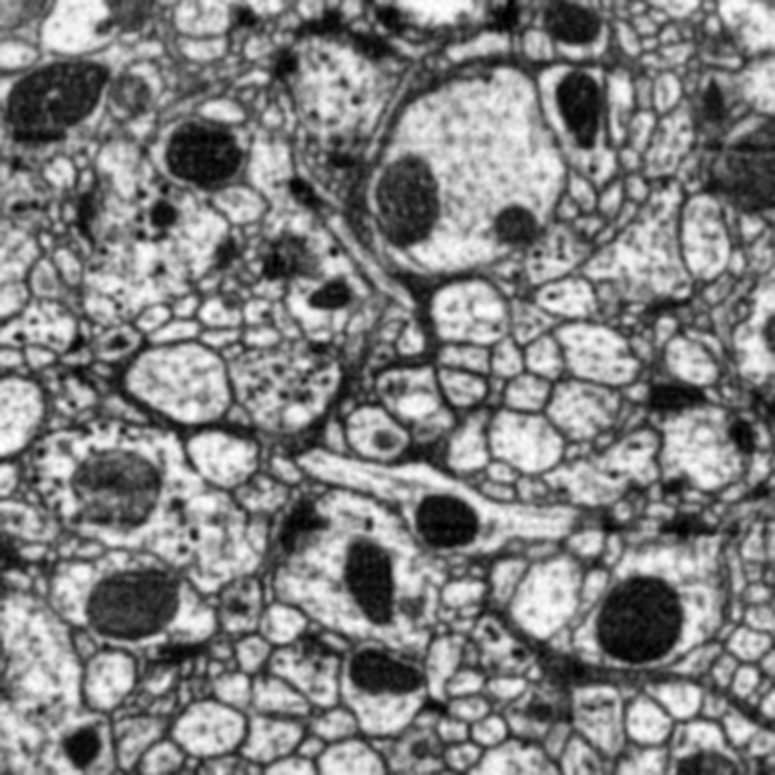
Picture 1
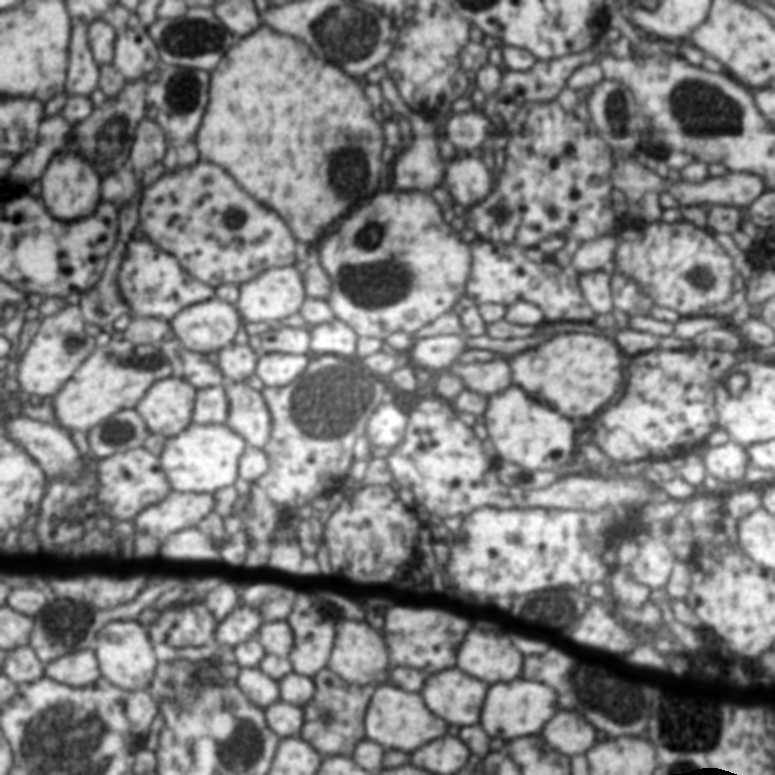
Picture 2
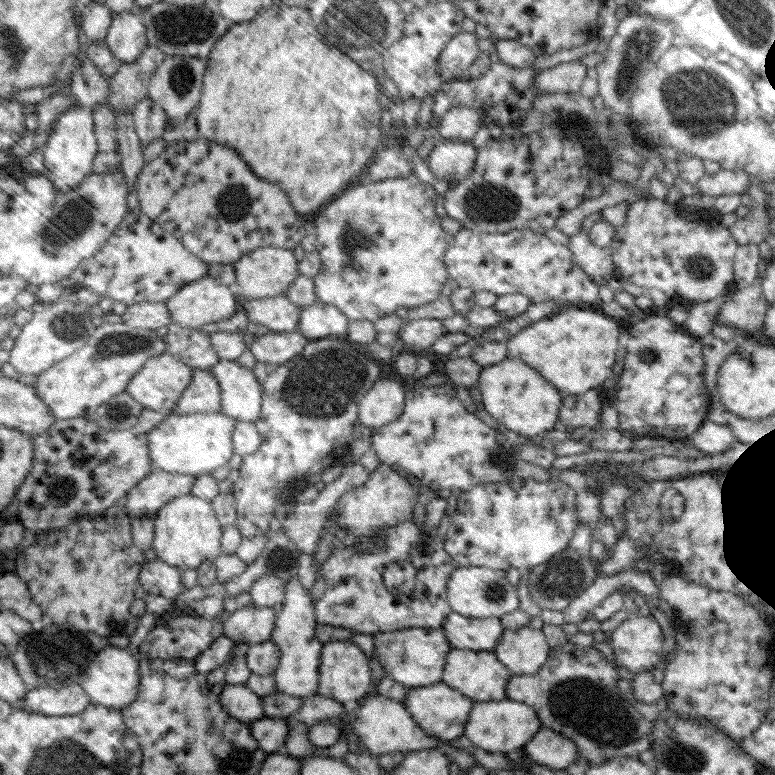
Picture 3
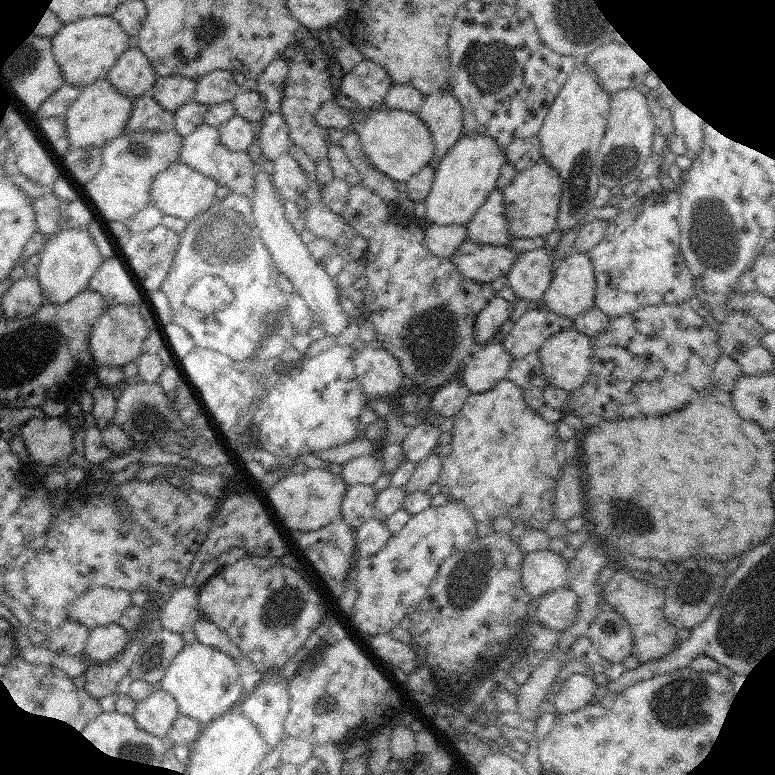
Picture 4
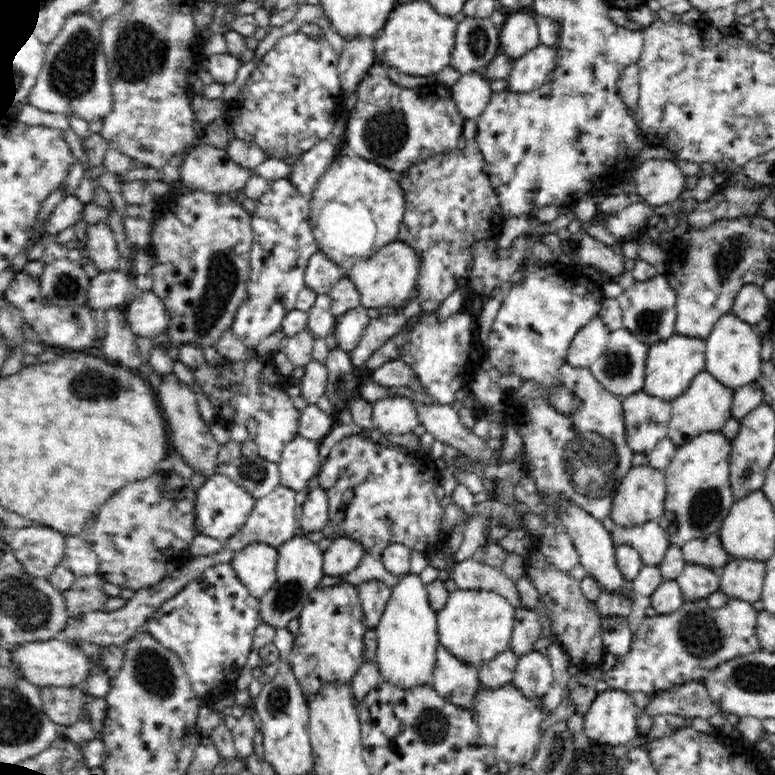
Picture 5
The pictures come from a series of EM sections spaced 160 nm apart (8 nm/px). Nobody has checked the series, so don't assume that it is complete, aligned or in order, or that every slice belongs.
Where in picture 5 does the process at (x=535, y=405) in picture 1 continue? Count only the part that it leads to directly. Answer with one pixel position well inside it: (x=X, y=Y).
(x=374, y=596)

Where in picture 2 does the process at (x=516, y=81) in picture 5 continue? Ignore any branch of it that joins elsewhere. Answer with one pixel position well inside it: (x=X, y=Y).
(x=761, y=536)

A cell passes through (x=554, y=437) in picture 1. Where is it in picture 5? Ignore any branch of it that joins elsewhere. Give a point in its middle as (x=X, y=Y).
(x=408, y=632)

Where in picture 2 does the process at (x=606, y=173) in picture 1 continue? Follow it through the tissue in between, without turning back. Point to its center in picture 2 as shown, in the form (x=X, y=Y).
(x=179, y=101)

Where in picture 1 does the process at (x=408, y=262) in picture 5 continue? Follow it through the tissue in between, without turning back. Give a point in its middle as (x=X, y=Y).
(x=225, y=462)

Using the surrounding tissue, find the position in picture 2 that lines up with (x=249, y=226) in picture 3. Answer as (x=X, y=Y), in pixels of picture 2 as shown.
(x=247, y=237)

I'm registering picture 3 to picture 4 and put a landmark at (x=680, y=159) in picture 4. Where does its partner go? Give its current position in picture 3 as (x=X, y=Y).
(x=28, y=282)

